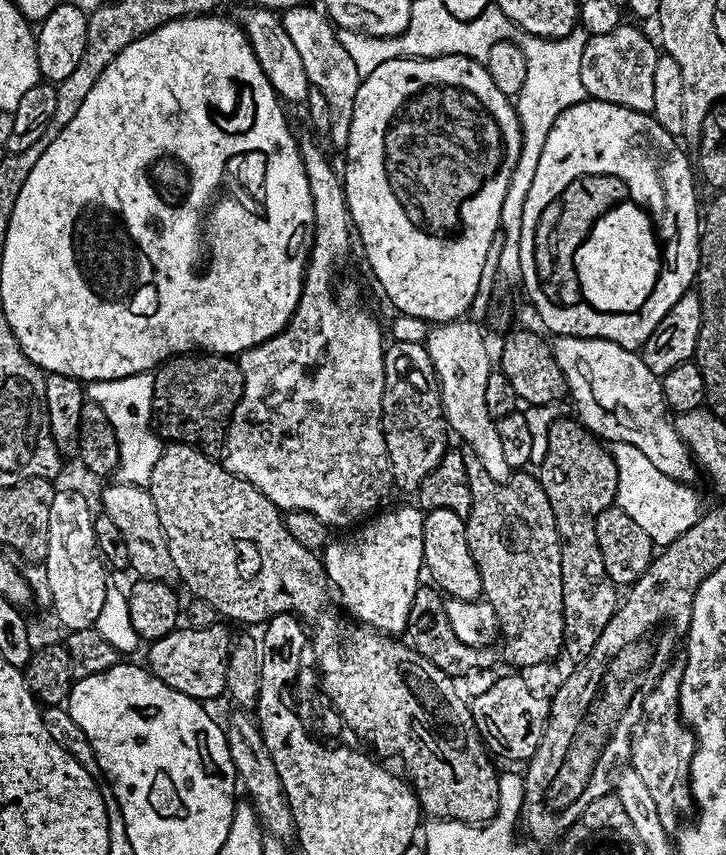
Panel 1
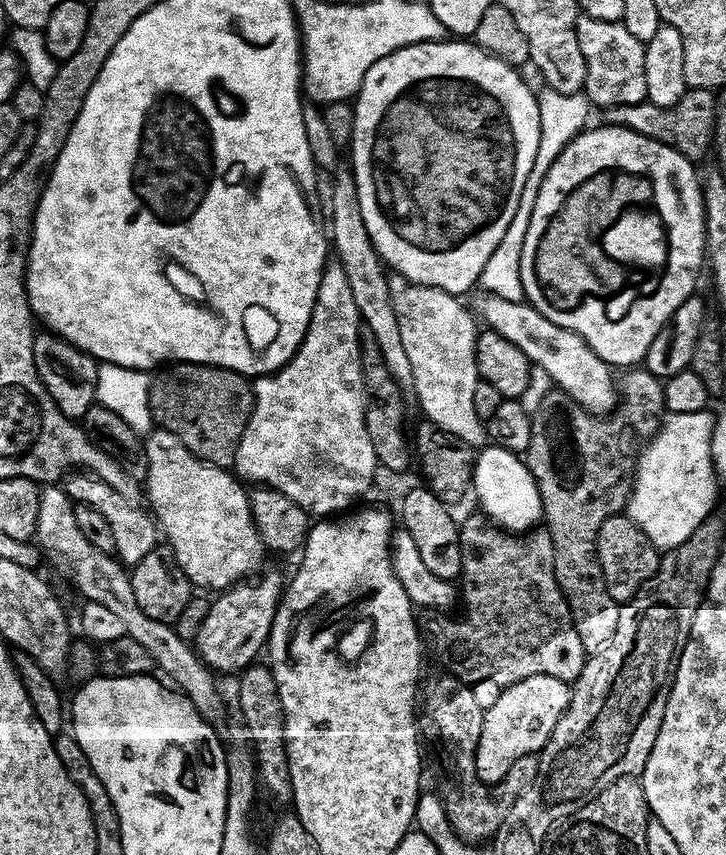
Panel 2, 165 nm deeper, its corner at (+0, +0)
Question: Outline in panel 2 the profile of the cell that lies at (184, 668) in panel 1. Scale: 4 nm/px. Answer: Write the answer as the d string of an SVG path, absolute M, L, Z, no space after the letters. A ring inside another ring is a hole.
M268 572L257 584L240 582L221 591L217 600L208 605L206 622L198 630L194 647L201 660L213 673L233 672L239 674L265 651L268 638L272 634L272 623L276 617L276 605L282 595L282 580Z

